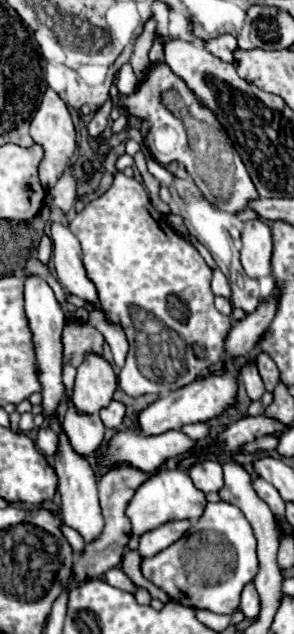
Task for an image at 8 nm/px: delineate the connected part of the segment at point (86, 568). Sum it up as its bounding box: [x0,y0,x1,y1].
[74,467,148,579]

